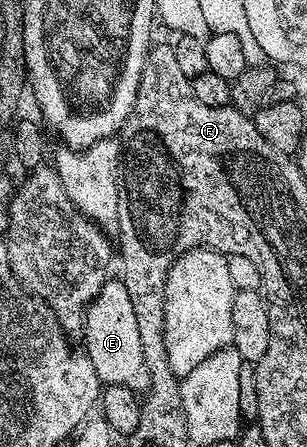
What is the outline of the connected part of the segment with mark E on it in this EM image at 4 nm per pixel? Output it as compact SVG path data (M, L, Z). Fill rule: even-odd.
M107 281L88 304L81 335L87 338L85 354L89 361L93 361L93 369L97 369L100 384L125 385L125 389L130 391L146 392L151 384L151 374L145 365L145 349L141 349L133 301L129 301L129 293L122 281Z

